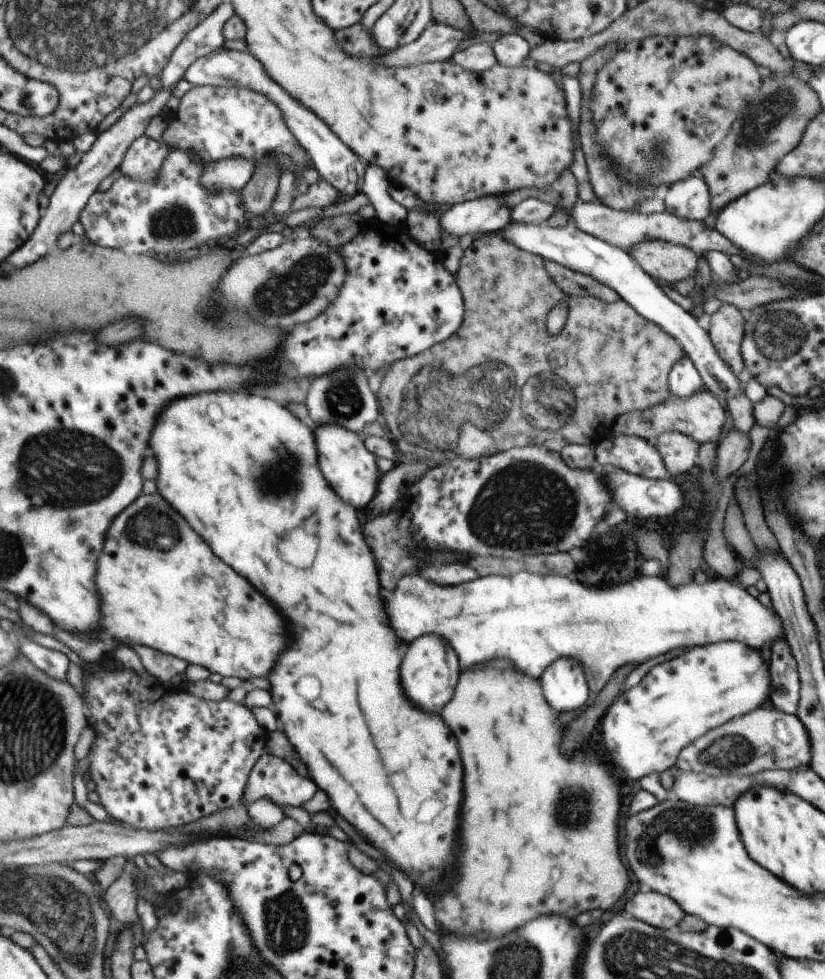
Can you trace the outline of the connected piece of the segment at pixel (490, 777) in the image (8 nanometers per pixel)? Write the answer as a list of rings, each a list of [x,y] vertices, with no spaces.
[[[495,660],[495,664],[479,664],[479,668],[471,668],[471,672],[463,670],[463,680],[458,680],[453,700],[449,700],[451,704],[448,702],[447,708],[443,708],[441,716],[447,724],[451,724],[451,732],[459,736],[459,748],[463,748],[463,768],[467,768],[467,776],[463,776],[463,816],[459,822],[459,880],[457,886],[451,886],[447,892],[439,892],[439,908],[443,910],[443,914],[449,914],[453,922],[463,922],[469,928],[485,928],[487,932],[495,930],[495,936],[503,936],[541,915],[565,915],[573,920],[581,912],[589,913],[589,910],[594,908],[611,908],[625,892],[625,884],[629,880],[627,868],[621,864],[617,852],[617,780],[611,776],[611,772],[603,766],[601,758],[591,748],[581,748],[572,755],[561,754],[559,742],[562,742],[566,728],[559,722],[557,713],[542,695],[540,679],[518,671],[509,660]]]

